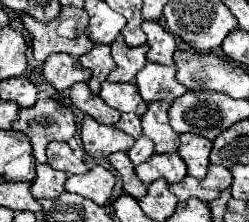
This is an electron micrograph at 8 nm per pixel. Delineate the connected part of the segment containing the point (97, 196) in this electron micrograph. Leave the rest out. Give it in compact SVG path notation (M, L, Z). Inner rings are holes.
M96 165L84 175L72 175L66 181L66 191L84 195L98 205L106 205L106 201L112 195L112 189L114 189L114 175L100 165Z

